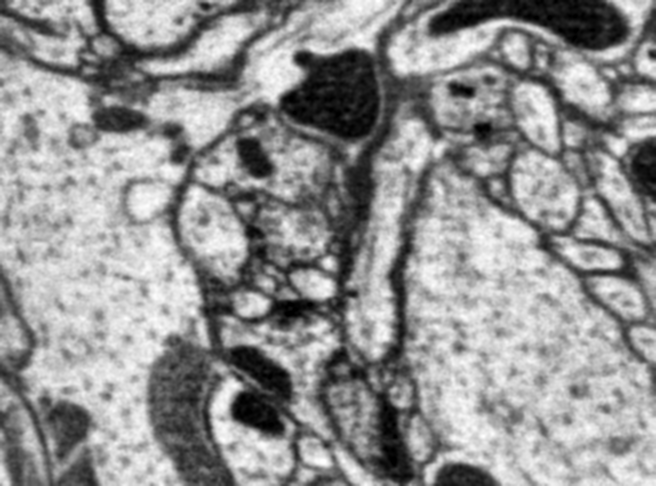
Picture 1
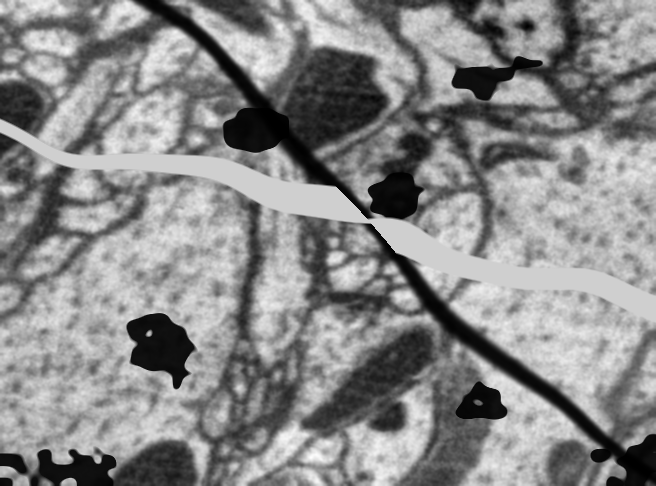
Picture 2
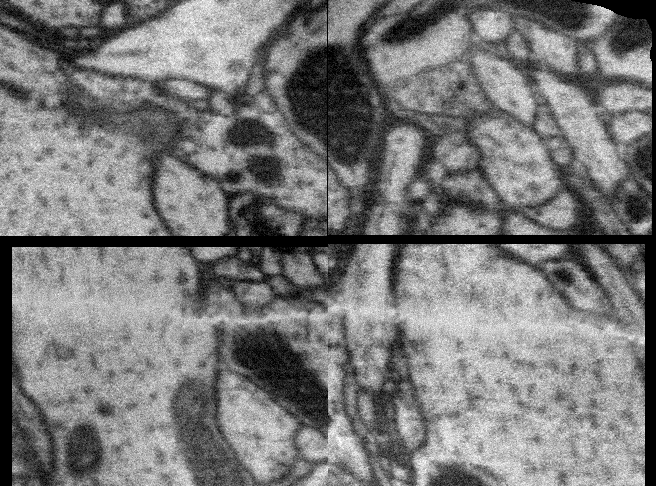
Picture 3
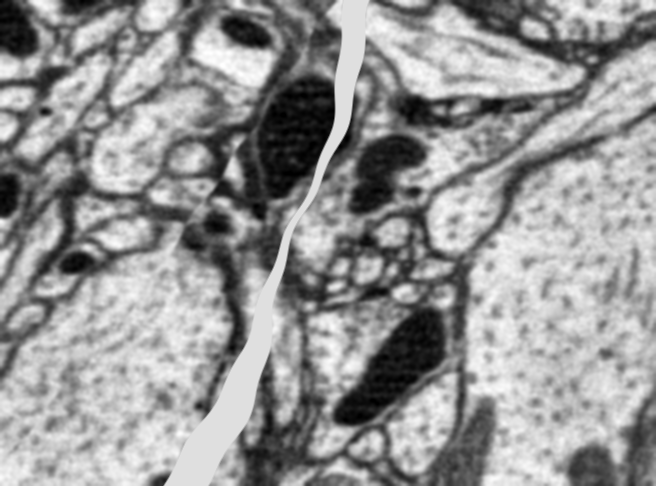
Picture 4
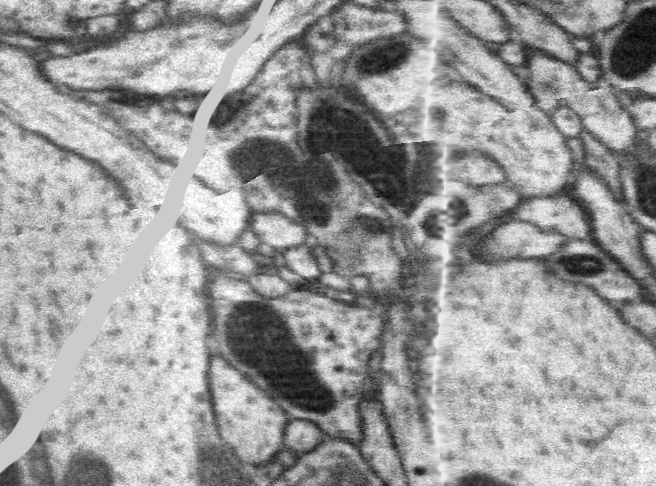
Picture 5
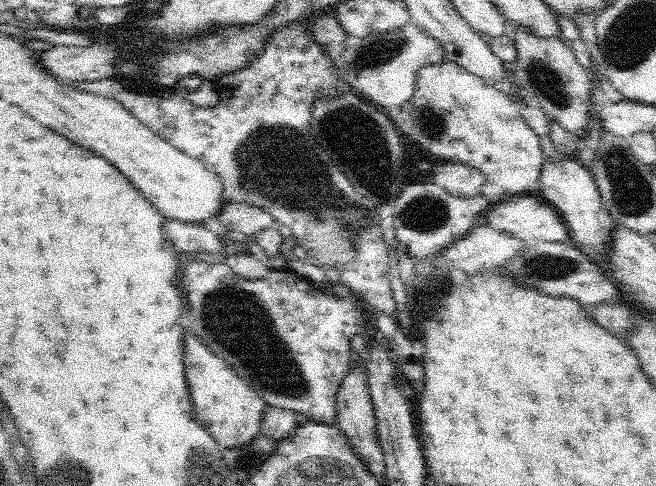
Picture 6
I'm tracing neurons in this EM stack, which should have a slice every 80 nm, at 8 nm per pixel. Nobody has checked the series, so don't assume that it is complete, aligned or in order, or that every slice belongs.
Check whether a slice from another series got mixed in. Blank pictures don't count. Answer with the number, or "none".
none

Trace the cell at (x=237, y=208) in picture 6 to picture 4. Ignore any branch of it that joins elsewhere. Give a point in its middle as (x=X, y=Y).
(x=393, y=232)

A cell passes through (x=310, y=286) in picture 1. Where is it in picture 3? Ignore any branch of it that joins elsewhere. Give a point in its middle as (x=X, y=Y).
(x=301, y=270)

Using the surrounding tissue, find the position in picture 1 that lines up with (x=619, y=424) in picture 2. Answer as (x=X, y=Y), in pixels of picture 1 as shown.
(x=2, y=357)

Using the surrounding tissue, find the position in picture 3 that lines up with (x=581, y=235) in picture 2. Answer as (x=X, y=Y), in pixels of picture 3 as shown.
(x=63, y=187)

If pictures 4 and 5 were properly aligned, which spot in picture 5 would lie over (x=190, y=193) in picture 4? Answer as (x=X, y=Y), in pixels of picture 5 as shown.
(x=482, y=198)

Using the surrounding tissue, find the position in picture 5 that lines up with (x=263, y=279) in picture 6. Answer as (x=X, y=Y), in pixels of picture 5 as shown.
(x=284, y=289)

